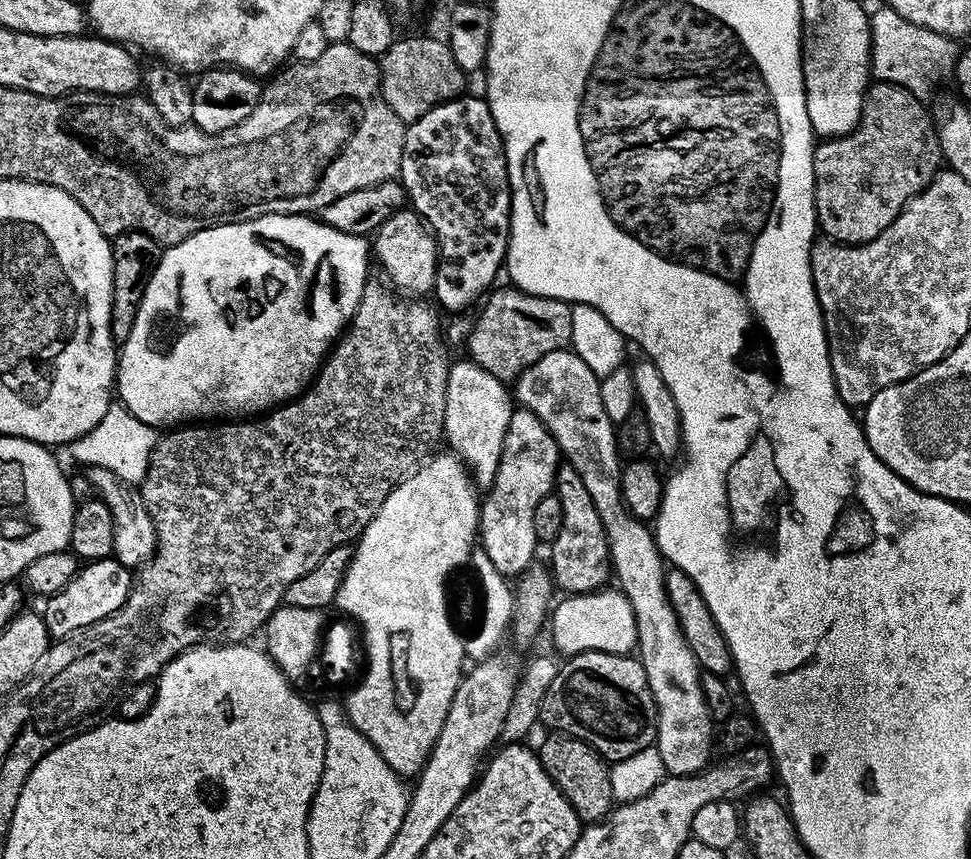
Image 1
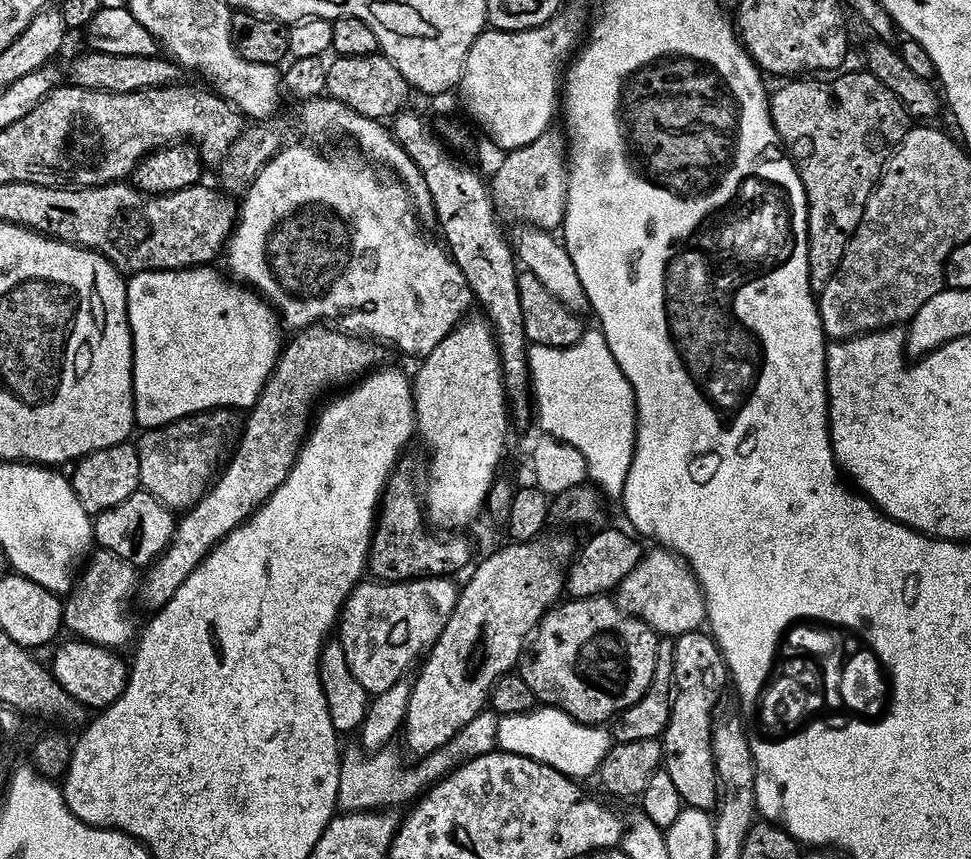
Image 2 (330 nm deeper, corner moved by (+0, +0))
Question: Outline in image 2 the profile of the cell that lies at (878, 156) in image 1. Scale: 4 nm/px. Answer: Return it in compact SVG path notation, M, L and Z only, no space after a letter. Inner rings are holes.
M867 70L841 71L831 78L792 78L771 93L768 113L774 130L780 135L781 145L786 149L800 175L800 181L808 203L808 281L813 293L819 294L830 282L842 262L842 254L848 239L860 224L866 202L880 180L880 171L892 151L902 142L910 127L908 112Z

